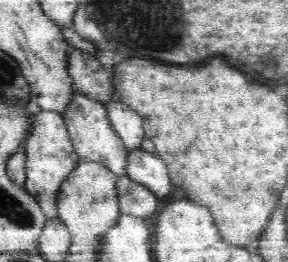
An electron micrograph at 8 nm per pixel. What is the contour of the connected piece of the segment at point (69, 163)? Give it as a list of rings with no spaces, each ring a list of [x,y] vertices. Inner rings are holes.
[[[36,111],[34,128],[31,130],[31,135],[24,142],[26,181],[23,187],[31,196],[35,196],[35,200],[41,204],[48,219],[56,219],[58,217],[56,201],[59,187],[77,167],[80,157],[75,153],[74,145],[71,143],[70,134],[61,114]]]

